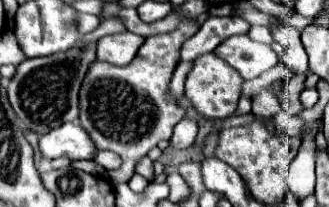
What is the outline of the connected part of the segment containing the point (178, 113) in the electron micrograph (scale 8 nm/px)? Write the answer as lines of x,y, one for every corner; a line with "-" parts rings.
180,23
180,27
166,35
148,37
138,55
126,67
94,61
80,87
80,123
92,137
98,149
114,151
122,157
122,167
110,173
110,181
128,181
134,165
160,139
170,139
174,125
184,117
184,109
168,97
168,83
178,65
178,51
182,43
198,31
194,23

